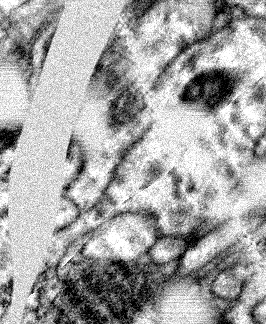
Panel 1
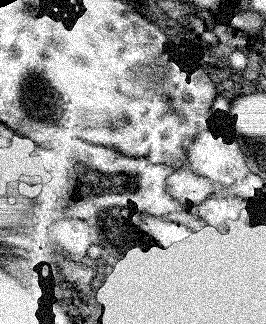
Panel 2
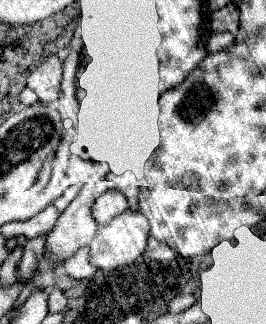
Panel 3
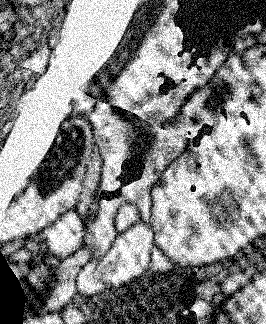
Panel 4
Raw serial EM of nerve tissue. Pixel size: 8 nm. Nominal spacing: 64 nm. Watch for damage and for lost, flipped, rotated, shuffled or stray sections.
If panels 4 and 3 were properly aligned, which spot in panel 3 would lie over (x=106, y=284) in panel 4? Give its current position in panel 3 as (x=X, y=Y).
(x=95, y=272)

